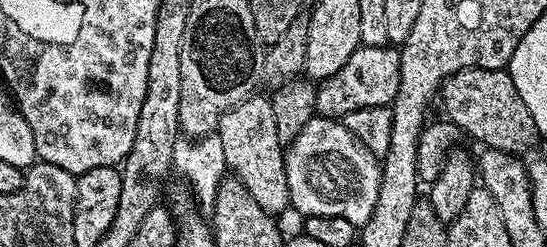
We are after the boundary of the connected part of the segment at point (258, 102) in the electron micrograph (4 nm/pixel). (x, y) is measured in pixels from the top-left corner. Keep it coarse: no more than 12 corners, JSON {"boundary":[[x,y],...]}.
{"boundary":[[271,97],[222,115],[227,169],[271,214],[290,208]]}

